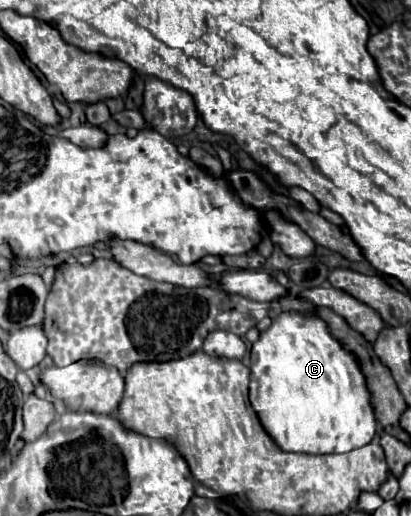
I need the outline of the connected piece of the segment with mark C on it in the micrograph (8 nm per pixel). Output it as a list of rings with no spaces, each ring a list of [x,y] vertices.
[[[285,311],[273,319],[267,331],[261,333],[259,341],[255,341],[251,347],[249,399],[261,419],[261,425],[283,451],[347,453],[371,443],[371,439],[377,435],[371,393],[367,393],[359,359],[353,351],[343,347],[327,323],[317,315]]]

